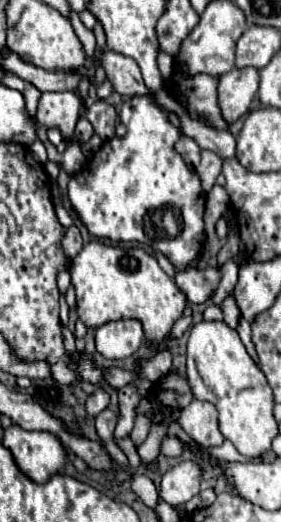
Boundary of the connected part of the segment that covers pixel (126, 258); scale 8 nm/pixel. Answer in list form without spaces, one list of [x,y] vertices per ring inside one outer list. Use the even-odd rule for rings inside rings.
[[[99,241],[87,243],[71,265],[71,283],[77,291],[77,313],[87,327],[99,327],[109,321],[137,319],[143,323],[149,347],[163,345],[175,321],[187,307],[185,293],[159,267],[157,259],[143,249],[109,247]]]

